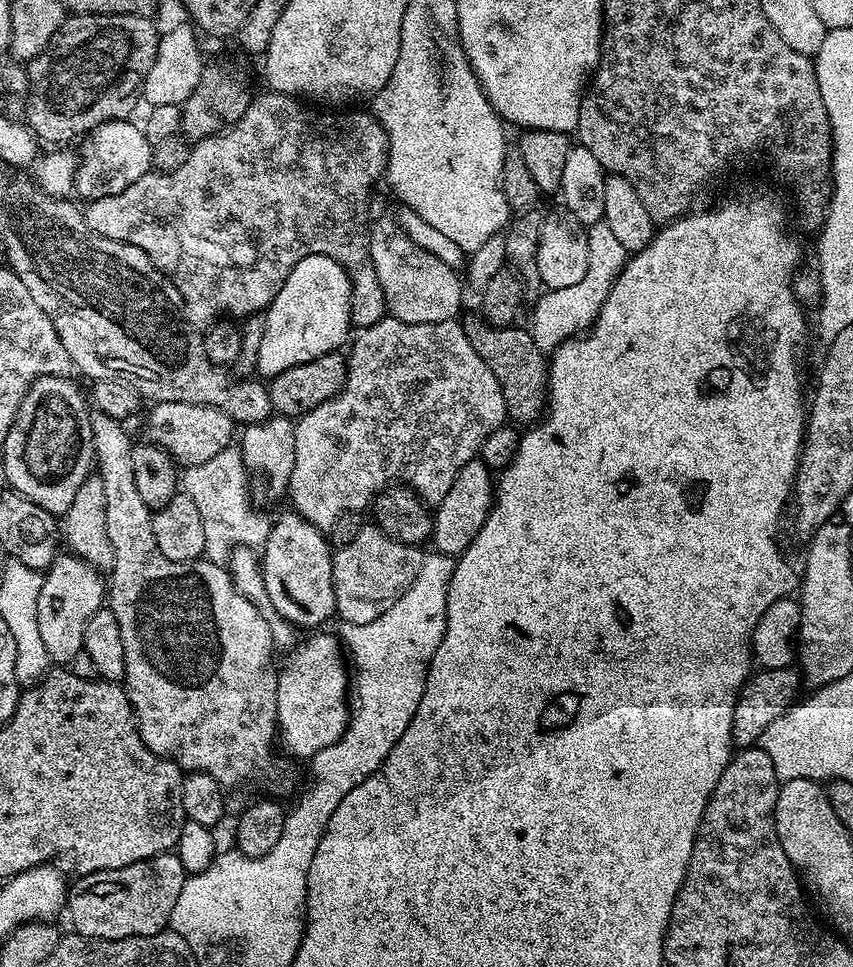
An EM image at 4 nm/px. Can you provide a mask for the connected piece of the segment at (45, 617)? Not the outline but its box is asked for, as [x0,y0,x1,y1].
[38,554,106,666]

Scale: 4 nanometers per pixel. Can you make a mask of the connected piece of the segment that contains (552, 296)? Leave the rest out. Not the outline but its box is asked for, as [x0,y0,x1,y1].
[528,221,628,354]

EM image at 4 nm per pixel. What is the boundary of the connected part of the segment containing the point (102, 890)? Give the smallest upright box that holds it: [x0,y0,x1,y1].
[66,851,186,940]

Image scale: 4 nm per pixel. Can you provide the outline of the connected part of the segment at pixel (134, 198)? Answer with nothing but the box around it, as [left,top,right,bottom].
[83,91,388,330]

